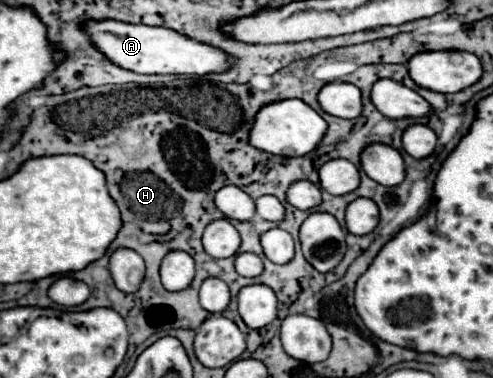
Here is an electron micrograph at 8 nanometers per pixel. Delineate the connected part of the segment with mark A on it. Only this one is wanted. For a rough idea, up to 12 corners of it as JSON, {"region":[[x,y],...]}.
{"region":[[85,23],[117,67],[207,75],[225,53],[163,27]]}

